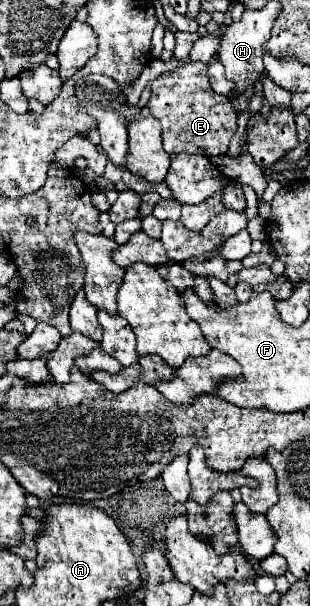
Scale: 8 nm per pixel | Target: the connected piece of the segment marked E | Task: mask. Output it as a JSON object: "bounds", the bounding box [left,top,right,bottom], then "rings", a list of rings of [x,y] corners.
{"bounds":[149,63,237,157],"rings":[[[183,63],[177,71],[161,75],[151,85],[149,111],[163,125],[163,149],[169,155],[201,153],[207,157],[225,155],[237,131],[237,111],[227,97],[209,87],[205,63]]]}

